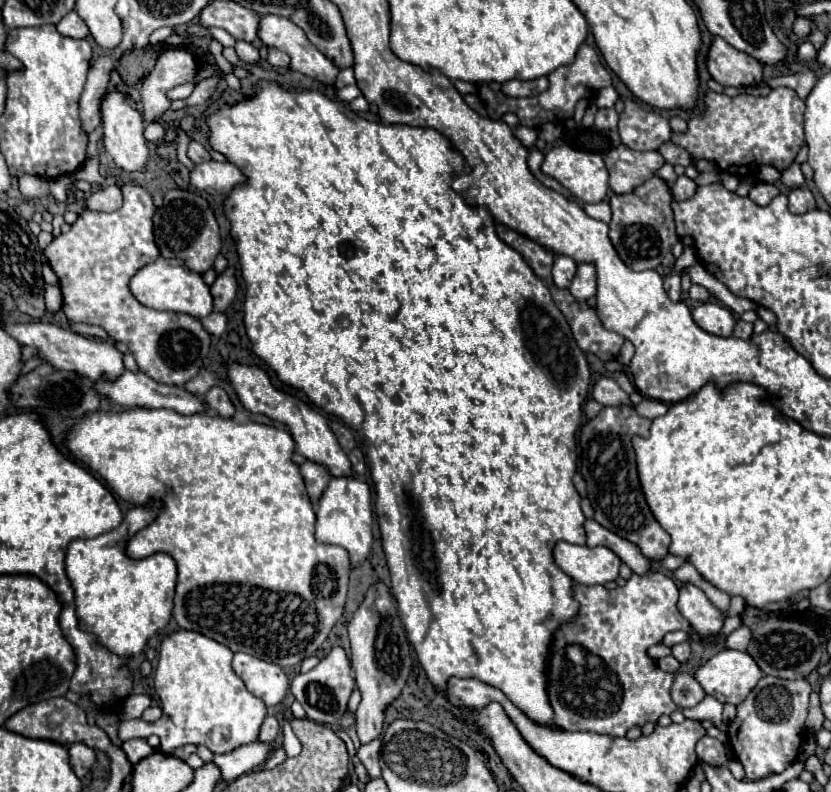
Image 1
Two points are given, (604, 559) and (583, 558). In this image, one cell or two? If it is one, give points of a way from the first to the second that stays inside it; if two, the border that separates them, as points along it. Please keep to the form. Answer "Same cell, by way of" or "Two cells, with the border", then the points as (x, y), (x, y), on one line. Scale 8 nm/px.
Same cell, by way of (593, 565)

